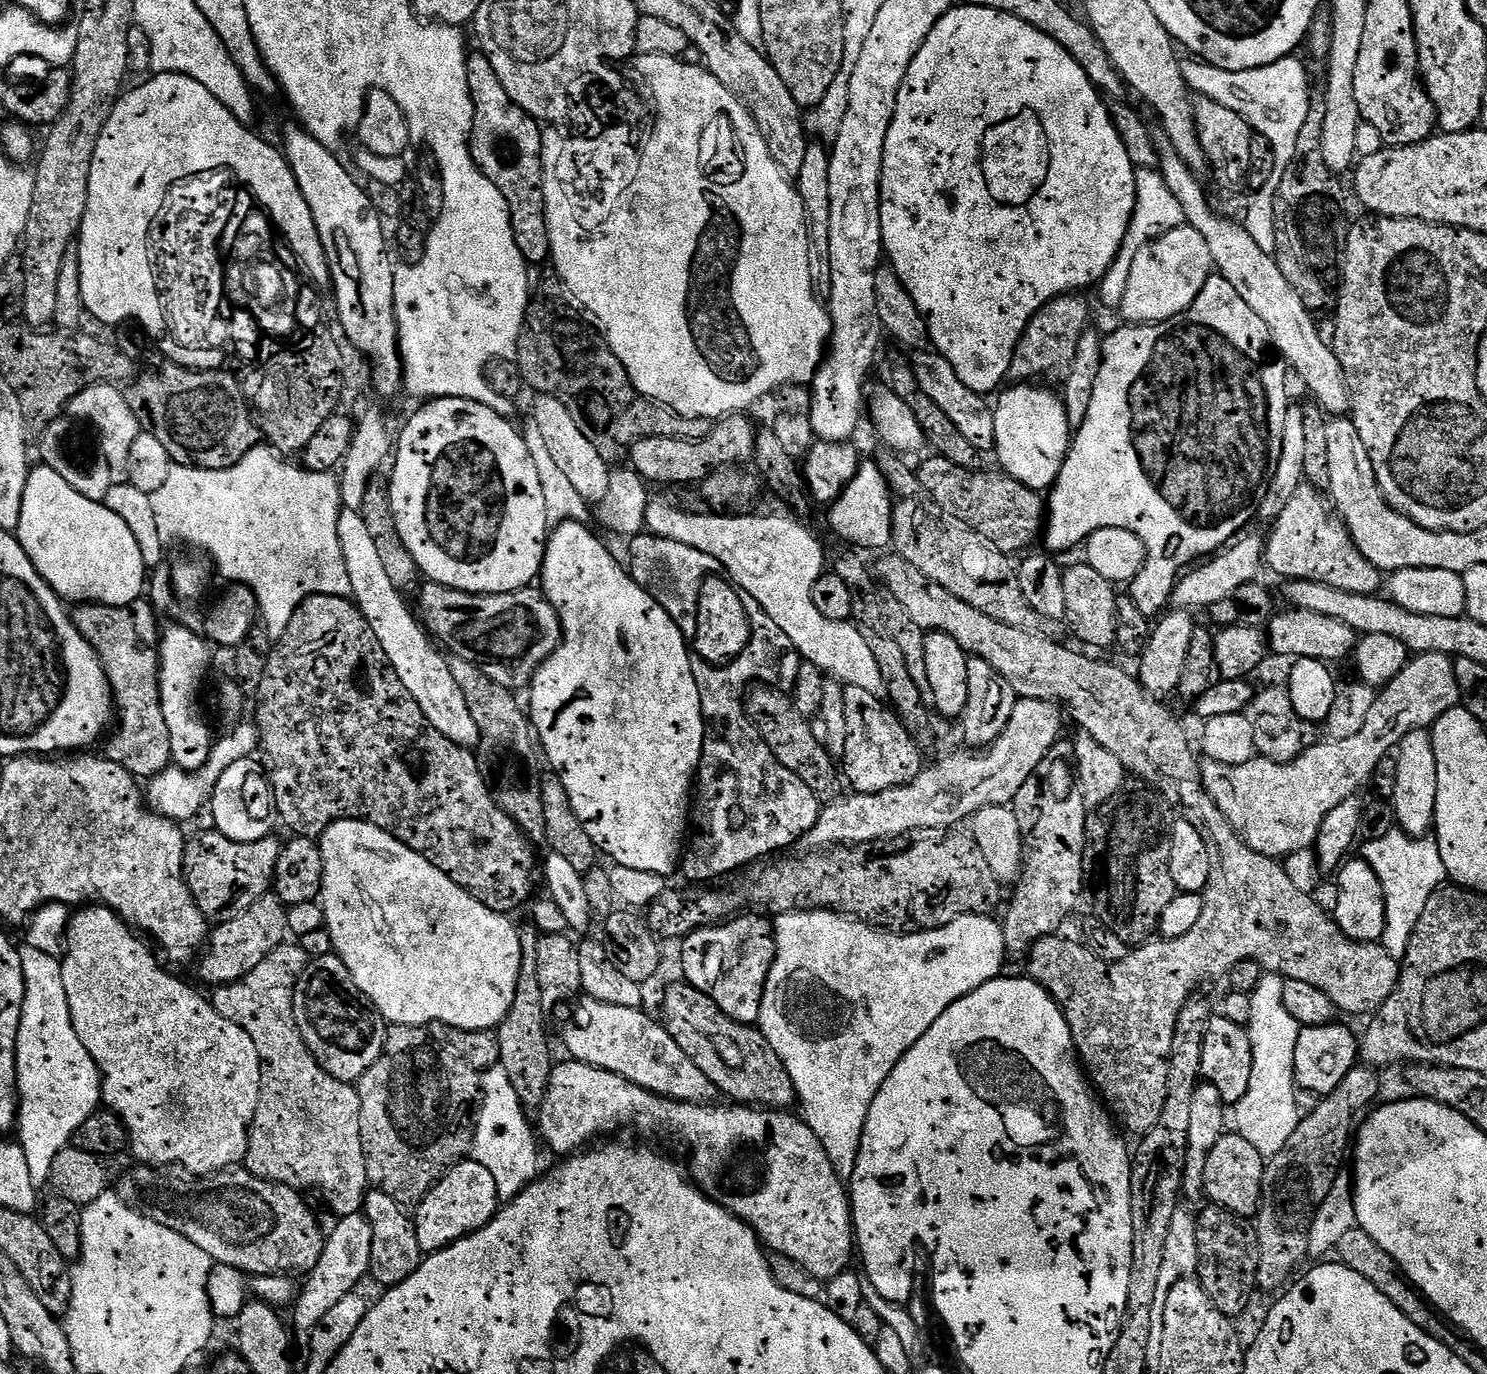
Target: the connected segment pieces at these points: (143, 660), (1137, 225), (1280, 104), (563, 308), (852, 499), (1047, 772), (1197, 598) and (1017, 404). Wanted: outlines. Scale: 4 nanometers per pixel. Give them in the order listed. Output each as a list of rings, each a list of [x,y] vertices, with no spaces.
[[[147,599],[135,600],[132,604],[111,608],[105,604],[82,604],[71,609],[72,624],[90,642],[104,668],[104,678],[112,688],[112,702],[116,733],[109,735],[107,759],[137,778],[151,778],[164,772],[172,764],[170,735],[166,728],[160,697],[160,638],[162,624],[156,621],[156,612],[147,604]]]
[[[1139,168],[1135,176],[1135,202],[1134,214],[1130,218],[1130,226],[1126,230],[1126,238],[1122,242],[1122,246],[1118,250],[1118,254],[1114,258],[1114,262],[1110,266],[1110,270],[1104,277],[1100,279],[1098,291],[1100,291],[1100,300],[1106,307],[1112,310],[1119,309],[1122,302],[1122,294],[1126,294],[1126,282],[1130,279],[1130,270],[1134,266],[1134,258],[1138,254],[1138,250],[1142,250],[1142,246],[1146,246],[1151,240],[1158,239],[1162,234],[1169,233],[1170,230],[1180,228],[1186,221],[1184,219],[1184,211],[1181,203],[1174,194],[1170,193],[1170,188],[1166,186],[1165,180],[1160,172],[1153,168]]]
[[[1293,54],[1261,68],[1237,72],[1222,70],[1199,58],[1184,58],[1180,69],[1182,78],[1186,78],[1188,87],[1196,96],[1205,96],[1222,106],[1230,106],[1234,114],[1248,121],[1259,135],[1261,132],[1268,139],[1272,156],[1276,159],[1276,172],[1282,174],[1294,158],[1294,146],[1298,146],[1298,134],[1313,101],[1313,97],[1308,96],[1308,72],[1298,57]]]
[[[549,274],[540,285],[535,285],[534,291],[531,293],[528,309],[524,315],[524,325],[520,331],[520,337],[518,338],[518,350],[516,351],[516,365],[520,368],[520,373],[524,376],[524,383],[529,389],[533,388],[533,393],[541,396],[553,396],[558,398],[558,402],[562,402],[562,406],[566,406],[566,410],[570,410],[570,414],[574,417],[574,423],[577,424],[578,430],[582,430],[582,434],[586,434],[586,438],[590,438],[590,442],[598,450],[598,454],[602,454],[602,458],[609,462],[615,462],[615,460],[627,461],[630,456],[630,449],[637,440],[642,438],[654,438],[655,436],[661,436],[662,438],[674,438],[675,440],[704,440],[706,434],[710,434],[710,430],[713,426],[713,421],[706,418],[689,418],[688,416],[677,416],[671,408],[665,408],[662,404],[657,404],[655,400],[650,400],[648,397],[643,396],[639,390],[632,384],[630,374],[624,369],[622,362],[618,360],[614,354],[614,350],[611,349],[608,341],[603,335],[591,323],[587,324],[583,320],[581,309],[578,307],[575,298],[572,296],[572,291],[569,290],[565,284],[560,280],[559,276],[555,274]]]
[[[865,459],[846,486],[844,493],[827,509],[828,524],[840,540],[849,540],[853,549],[880,548],[886,544],[886,534],[892,531],[894,497],[875,459]]]
[[[1049,754],[1040,763],[1038,770],[1026,778],[1022,790],[1018,790],[1014,811],[1018,818],[1018,830],[1024,843],[1024,870],[1015,885],[1016,893],[1008,904],[1008,913],[1002,916],[1004,930],[1004,951],[1009,957],[1027,957],[1028,951],[1042,938],[1057,935],[1064,919],[1076,908],[1076,903],[1086,892],[1084,879],[1084,821],[1086,809],[1084,800],[1074,792],[1074,768],[1057,754]]]
[[[1252,536],[1249,540],[1237,539],[1229,543],[1223,550],[1215,553],[1211,558],[1189,567],[1177,579],[1176,587],[1172,589],[1171,607],[1176,610],[1210,610],[1214,602],[1222,598],[1230,598],[1238,586],[1246,586],[1246,582],[1257,579],[1261,574],[1260,564],[1266,560],[1266,544],[1263,539]]]
[[[1020,382],[1012,387],[1016,388],[1005,387],[999,393],[1000,401],[994,404],[994,456],[1000,459],[999,467],[1007,475],[1028,488],[1051,489],[1068,456],[1074,435],[1074,429],[1068,425],[1064,401],[1057,393],[1055,396],[1048,386]]]

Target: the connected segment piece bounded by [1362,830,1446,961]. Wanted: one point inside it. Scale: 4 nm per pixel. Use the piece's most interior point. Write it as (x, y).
(1410, 868)

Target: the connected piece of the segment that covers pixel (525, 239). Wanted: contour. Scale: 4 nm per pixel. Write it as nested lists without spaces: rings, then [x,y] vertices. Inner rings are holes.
[[[479,50],[468,52],[466,62],[466,82],[470,86],[470,94],[474,102],[474,122],[472,123],[472,157],[498,186],[502,198],[506,198],[506,206],[510,210],[510,226],[514,230],[514,242],[518,242],[518,250],[529,266],[549,263],[552,247],[550,246],[550,230],[547,226],[547,210],[544,201],[544,147],[542,146],[542,128],[536,117],[522,110],[506,94],[506,86],[502,86],[502,78],[490,66],[490,58],[486,58]]]

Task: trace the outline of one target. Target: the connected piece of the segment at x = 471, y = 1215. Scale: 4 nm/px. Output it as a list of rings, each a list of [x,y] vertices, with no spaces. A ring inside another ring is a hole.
[[[471,1158],[454,1165],[415,1205],[414,1223],[421,1253],[440,1252],[463,1236],[485,1228],[496,1217],[501,1204],[498,1186],[494,1186],[494,1178],[486,1166]]]

